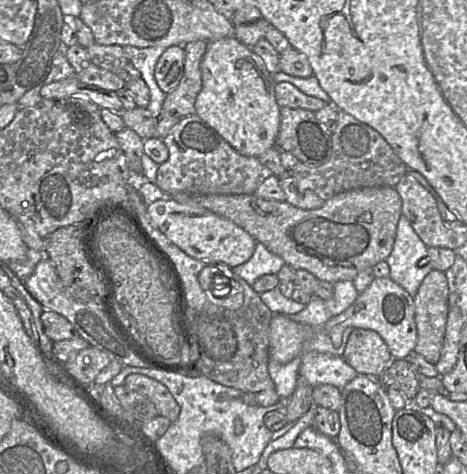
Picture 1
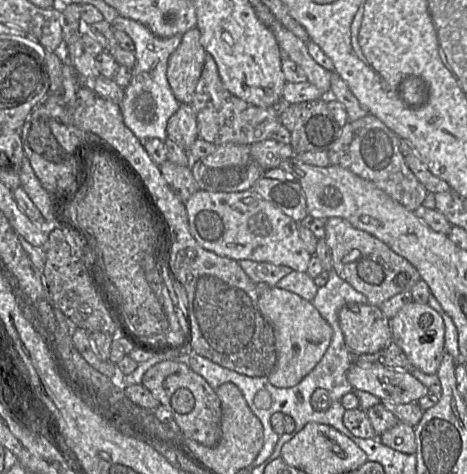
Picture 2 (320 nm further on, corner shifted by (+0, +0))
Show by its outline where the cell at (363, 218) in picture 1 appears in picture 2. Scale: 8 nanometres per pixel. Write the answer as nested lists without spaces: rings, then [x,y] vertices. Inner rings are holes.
[[[331,217],[325,220],[324,239],[331,250],[333,270],[356,291],[362,293],[370,305],[380,307],[394,295],[411,291],[422,279],[407,259],[396,254],[378,238],[354,228],[345,219]]]

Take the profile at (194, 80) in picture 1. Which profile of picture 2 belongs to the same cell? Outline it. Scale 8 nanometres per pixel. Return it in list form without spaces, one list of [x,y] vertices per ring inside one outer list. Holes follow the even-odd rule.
[[[180,103],[178,110],[167,121],[166,132],[167,138],[189,151],[198,138],[196,115],[190,104]]]

